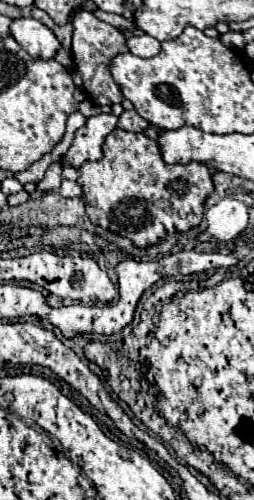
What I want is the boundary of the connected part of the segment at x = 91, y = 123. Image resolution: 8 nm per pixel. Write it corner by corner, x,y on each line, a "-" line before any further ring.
95,115
89,117
85,127
75,131
75,139
69,147
69,151
63,155
61,165
63,167
75,167
79,169
85,161
97,161
101,159
101,145
105,137
117,127
115,115

